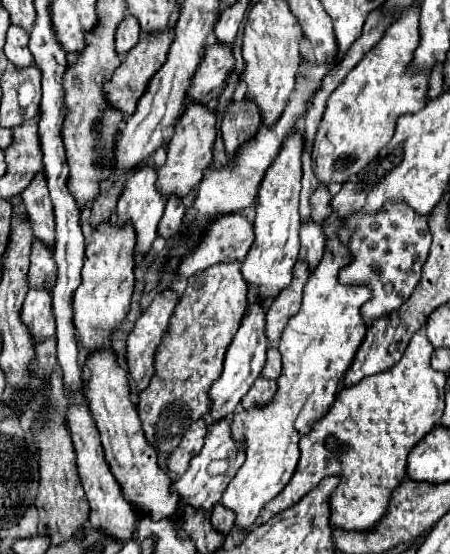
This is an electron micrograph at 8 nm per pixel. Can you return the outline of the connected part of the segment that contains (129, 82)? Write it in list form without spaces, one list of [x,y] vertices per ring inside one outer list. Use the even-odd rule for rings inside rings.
[[[172,28],[162,34],[150,34],[150,36],[140,38],[140,42],[128,52],[124,62],[116,68],[116,74],[112,74],[112,78],[104,84],[104,98],[110,108],[118,110],[120,114],[128,114],[128,116],[132,116],[136,112],[136,102],[140,100],[140,96],[148,88],[148,80],[166,62],[166,54],[172,44],[172,38],[174,38]]]

